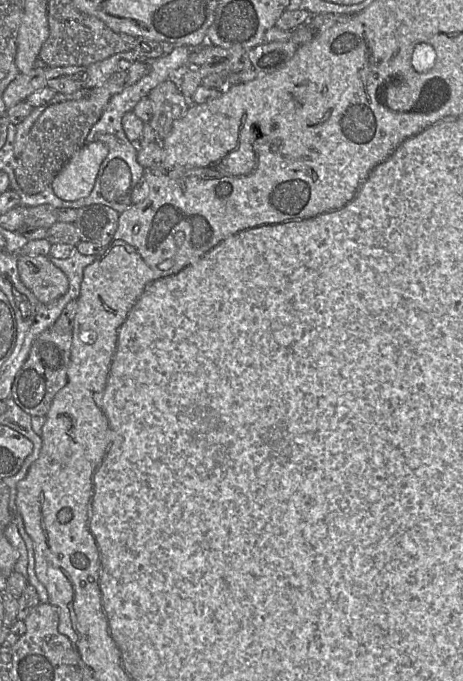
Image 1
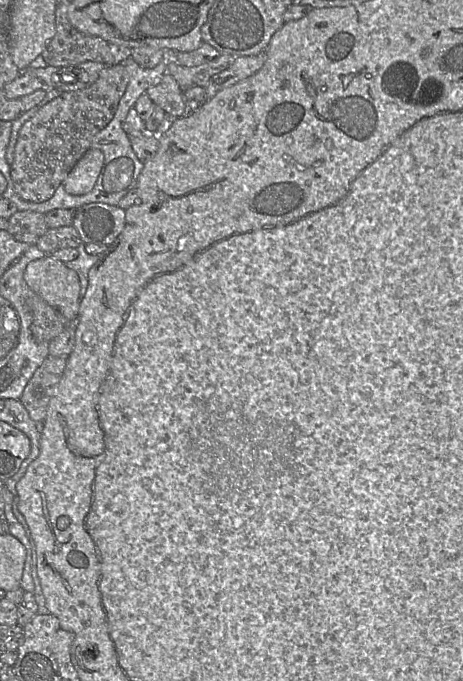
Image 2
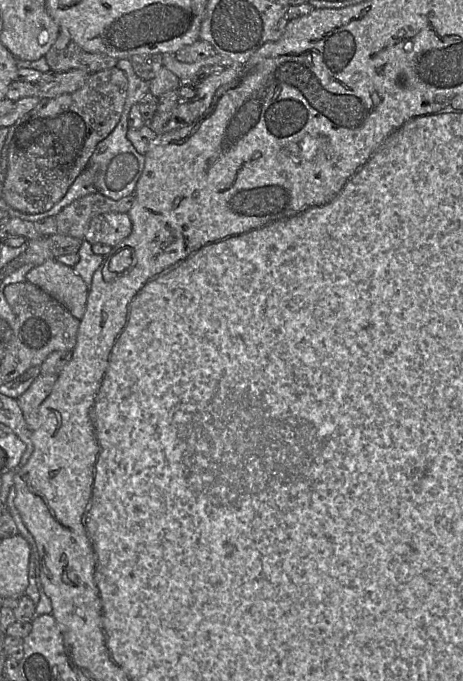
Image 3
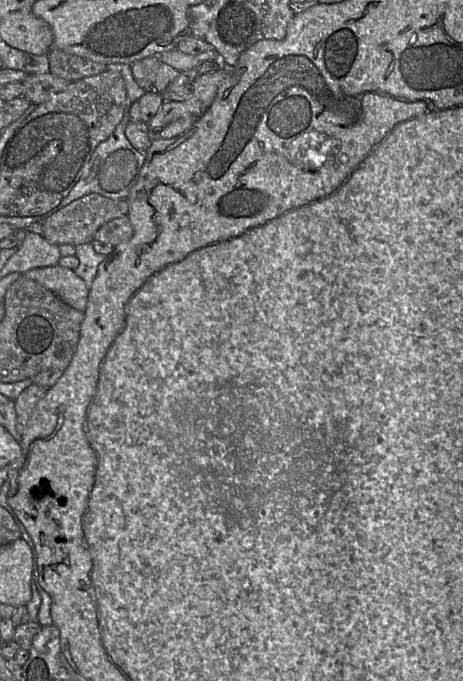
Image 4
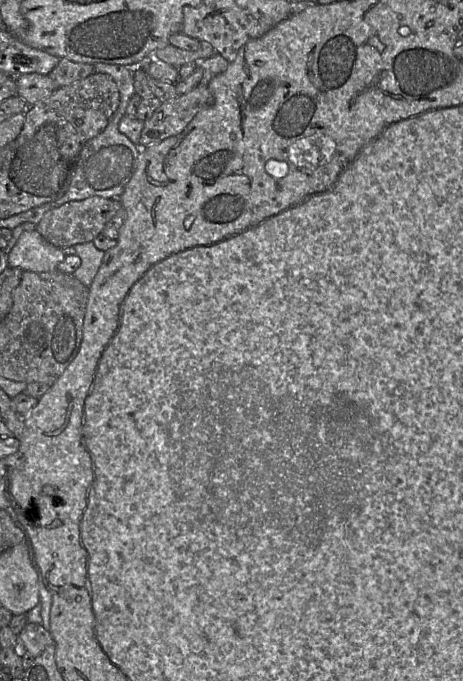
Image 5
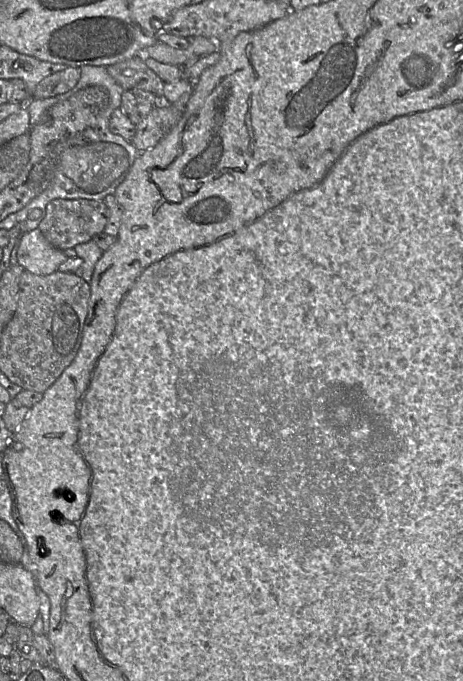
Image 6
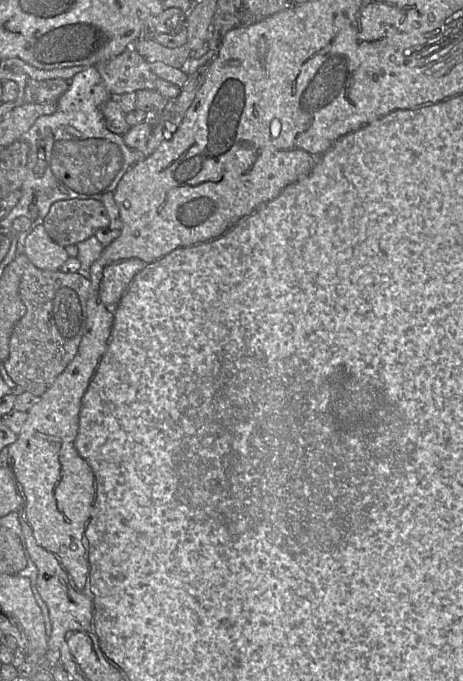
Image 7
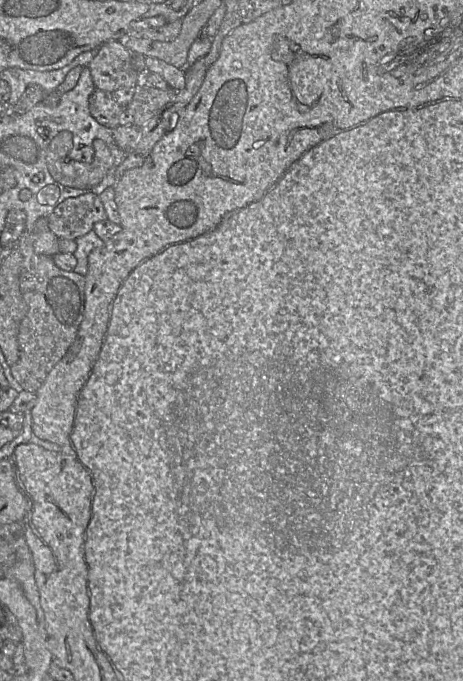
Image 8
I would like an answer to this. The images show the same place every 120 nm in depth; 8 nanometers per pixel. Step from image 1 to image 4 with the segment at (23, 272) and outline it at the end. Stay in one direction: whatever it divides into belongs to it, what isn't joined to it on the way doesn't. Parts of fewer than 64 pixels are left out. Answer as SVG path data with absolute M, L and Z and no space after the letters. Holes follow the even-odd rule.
M57 264L31 269L24 275L52 291L63 302L76 310L86 310L89 288L74 270Z

